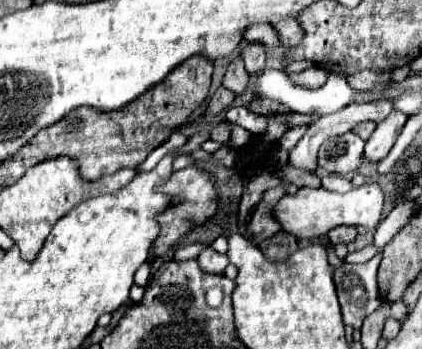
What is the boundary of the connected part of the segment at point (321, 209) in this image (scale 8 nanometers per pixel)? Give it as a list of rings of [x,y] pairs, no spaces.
[[[365,182],[353,190],[339,194],[325,188],[301,188],[295,196],[283,196],[275,204],[275,218],[281,222],[285,232],[291,232],[297,238],[319,238],[335,226],[365,226],[373,228],[381,220],[383,210],[383,190],[375,182]]]

